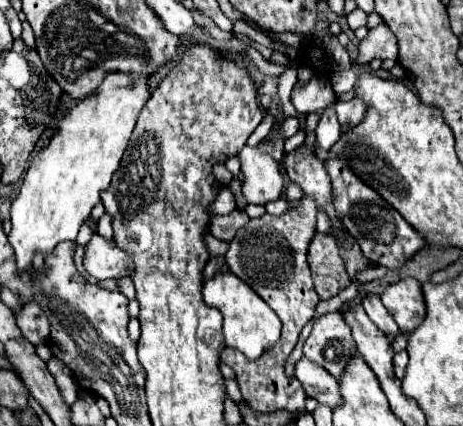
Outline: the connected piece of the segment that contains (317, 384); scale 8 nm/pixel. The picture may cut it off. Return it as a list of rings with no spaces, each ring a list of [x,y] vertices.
[[[300,359],[296,363],[296,379],[302,383],[306,395],[316,399],[318,403],[328,405],[330,409],[342,403],[338,381],[316,363],[310,363],[308,359]]]

